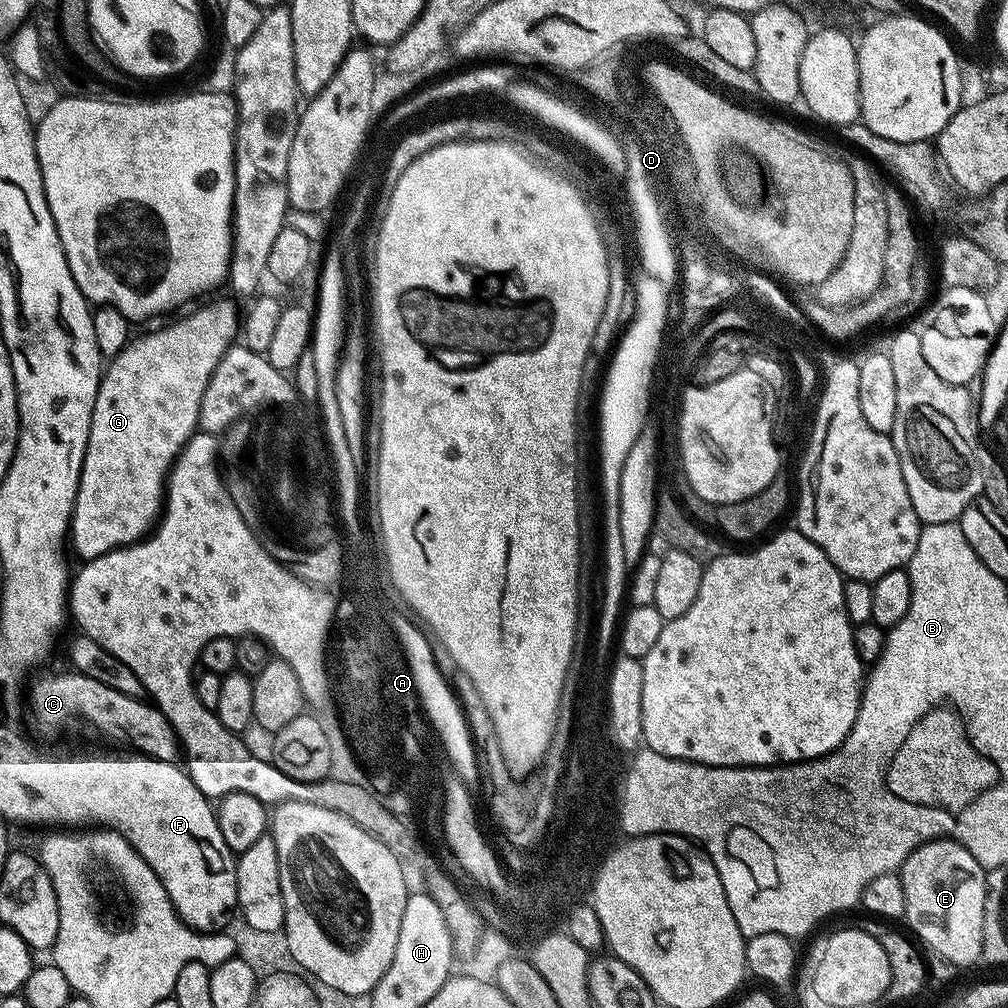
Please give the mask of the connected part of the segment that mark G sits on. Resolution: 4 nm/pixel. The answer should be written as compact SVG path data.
M216 300L213 304L208 304L205 308L200 308L197 312L192 312L189 316L184 316L181 320L176 320L173 324L168 324L165 328L160 328L157 332L152 332L149 336L144 336L141 340L133 339L127 348L122 349L117 356L111 357L112 364L103 369L98 394L94 398L94 414L90 422L90 434L88 435L88 445L86 454L82 462L82 474L80 475L80 485L78 494L74 502L72 511L72 523L70 525L70 548L77 552L81 561L87 562L98 558L102 554L112 552L116 548L124 548L127 544L136 544L143 540L153 528L156 527L161 511L164 507L164 497L166 495L166 485L168 474L176 463L177 455L184 449L190 437L195 436L200 422L200 407L202 406L202 394L206 394L206 386L218 366L218 362L228 353L228 349L233 347L235 338L242 328L242 316L228 300Z

